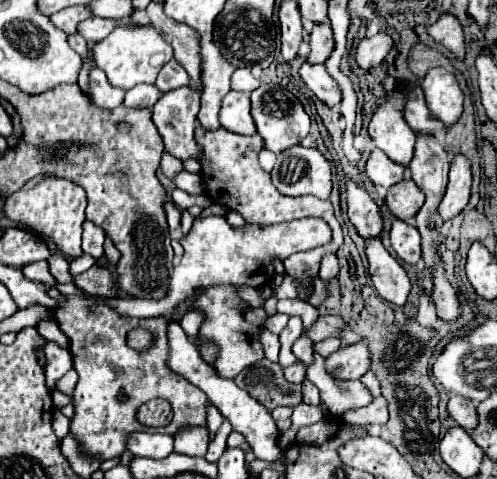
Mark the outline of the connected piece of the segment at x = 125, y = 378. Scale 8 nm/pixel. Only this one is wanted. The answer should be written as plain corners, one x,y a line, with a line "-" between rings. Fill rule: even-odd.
63,254
49,256
49,272
57,282
75,284
83,296
65,296
65,300
53,310
59,330
69,340
69,350
73,354
75,370
79,382
75,388
75,416
71,420
71,432
81,440
83,448
101,460
115,458
125,452
129,434
149,432
177,434
187,426
205,426
209,398
191,382
175,374
167,366
169,344
167,344
167,326
165,318
129,318
119,314
107,302
97,302
93,298
119,298
119,284
113,280
113,274
107,266
93,264
83,274
73,276
69,272
69,258
-
143,326
155,332
155,346
147,352
137,352
125,344
127,332
-
119,394
125,394
127,400
119,400
-
151,398
166,398
173,408
173,420
165,427
141,426
135,422
135,410

